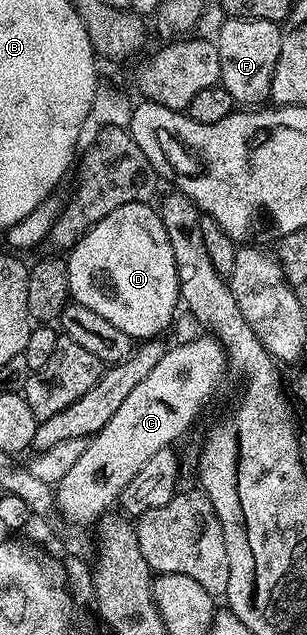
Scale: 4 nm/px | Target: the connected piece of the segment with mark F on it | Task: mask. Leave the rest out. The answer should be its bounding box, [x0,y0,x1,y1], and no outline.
[215,18,281,106]

